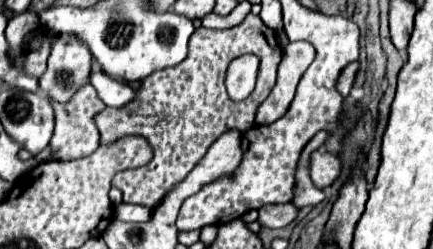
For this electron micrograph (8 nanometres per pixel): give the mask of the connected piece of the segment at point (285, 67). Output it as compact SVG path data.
M307 41L290 42L283 51L276 85L270 91L268 99L258 107L258 113L256 113L258 125L270 125L286 113L303 73L316 56L314 47Z

